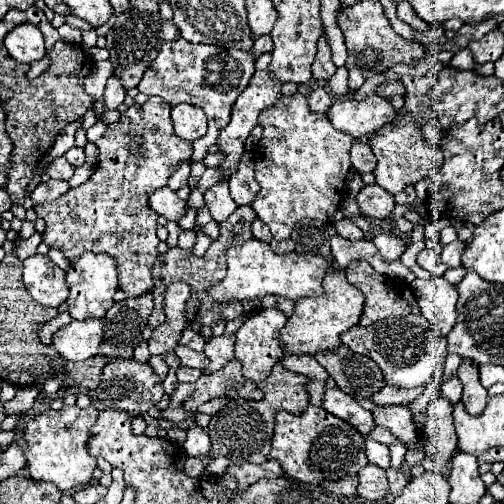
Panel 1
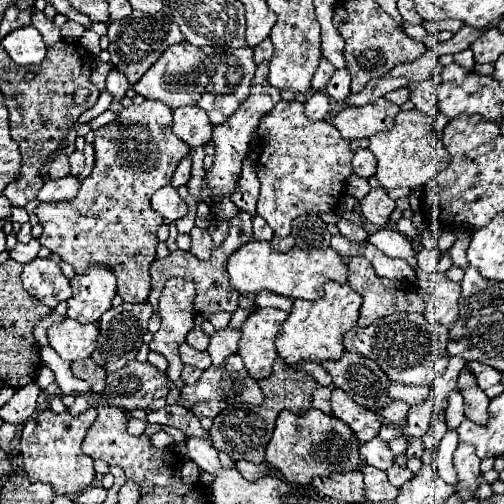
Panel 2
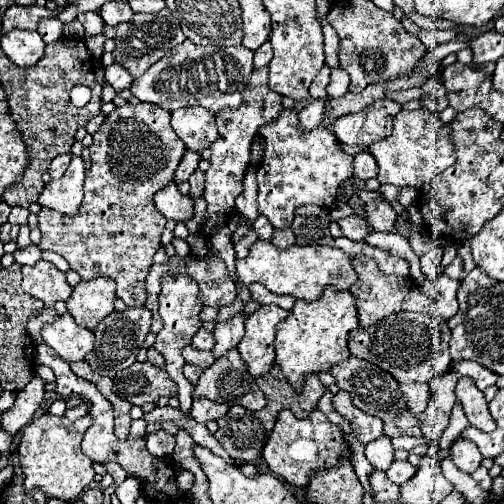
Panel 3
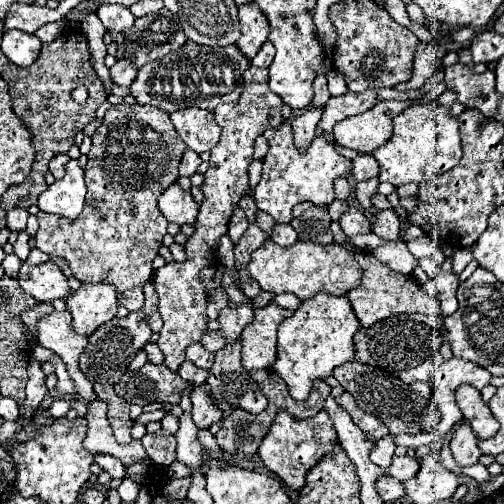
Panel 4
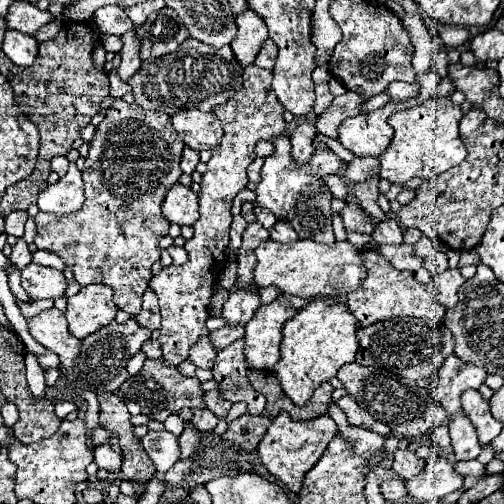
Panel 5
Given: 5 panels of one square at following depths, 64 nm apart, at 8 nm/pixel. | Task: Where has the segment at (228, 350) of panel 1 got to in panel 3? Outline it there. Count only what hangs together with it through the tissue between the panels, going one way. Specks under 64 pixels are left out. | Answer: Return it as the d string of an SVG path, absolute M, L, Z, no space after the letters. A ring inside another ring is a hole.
M236 314L232 320L228 320L224 324L216 324L216 330L214 330L214 340L216 342L214 342L214 348L212 348L214 358L220 358L224 352L236 348L242 336L244 336L242 314Z

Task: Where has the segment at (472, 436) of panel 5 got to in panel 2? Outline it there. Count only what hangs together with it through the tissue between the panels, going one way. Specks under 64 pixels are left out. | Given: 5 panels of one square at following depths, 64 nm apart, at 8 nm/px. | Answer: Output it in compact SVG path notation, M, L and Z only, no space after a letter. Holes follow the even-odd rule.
M458 444L454 452L454 468L458 474L454 494L462 498L462 502L466 502L474 498L474 492L478 490L478 476L480 476L480 458L476 456L470 444Z

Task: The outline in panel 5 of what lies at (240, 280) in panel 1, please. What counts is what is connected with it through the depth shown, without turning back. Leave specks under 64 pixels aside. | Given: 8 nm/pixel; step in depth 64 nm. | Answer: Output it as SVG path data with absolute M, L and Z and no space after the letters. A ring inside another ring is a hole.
M266 240L254 250L254 254L258 258L258 266L254 268L254 282L258 284L258 288L276 286L282 294L294 294L300 298L344 298L348 292L360 288L366 278L360 250L348 240L334 242L332 246L314 240L296 240L292 244L278 244L274 240Z

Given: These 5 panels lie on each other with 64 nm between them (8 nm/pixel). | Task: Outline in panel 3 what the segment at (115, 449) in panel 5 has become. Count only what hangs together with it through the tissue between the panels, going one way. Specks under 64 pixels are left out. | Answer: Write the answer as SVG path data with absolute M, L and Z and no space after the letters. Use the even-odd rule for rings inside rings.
M108 462L108 464L104 464L104 468L108 470L108 474L112 474L116 486L122 484L122 482L126 480L126 472L124 472L124 468L122 468L120 464L116 464L116 462Z

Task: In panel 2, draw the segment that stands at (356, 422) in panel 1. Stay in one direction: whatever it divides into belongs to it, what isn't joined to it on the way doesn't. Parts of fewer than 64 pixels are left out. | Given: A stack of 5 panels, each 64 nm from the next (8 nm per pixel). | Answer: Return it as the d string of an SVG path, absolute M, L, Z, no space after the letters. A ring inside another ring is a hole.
M334 388L330 396L330 404L332 404L332 414L342 422L346 422L356 432L360 442L368 442L378 434L378 428L382 426L378 414L356 404L344 390Z

